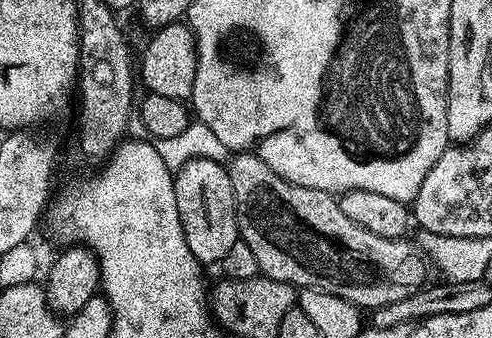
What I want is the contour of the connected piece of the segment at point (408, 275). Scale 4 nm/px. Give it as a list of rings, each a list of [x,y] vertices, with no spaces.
[[[237,153],[227,163],[227,167],[230,184],[234,187],[239,241],[250,244],[263,277],[289,282],[297,288],[309,286],[315,290],[330,292],[334,296],[342,296],[342,300],[350,300],[350,304],[368,312],[377,310],[379,306],[394,304],[394,300],[406,300],[406,296],[423,290],[429,281],[429,263],[415,241],[399,242],[383,238],[354,224],[354,220],[350,220],[350,216],[342,212],[339,201],[333,195],[318,188],[302,188],[278,176],[278,172],[270,168],[270,164],[263,162],[254,153]]]

